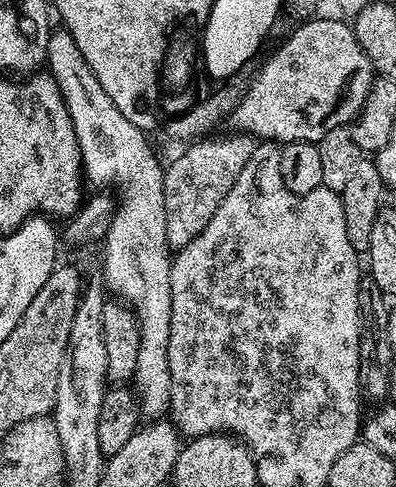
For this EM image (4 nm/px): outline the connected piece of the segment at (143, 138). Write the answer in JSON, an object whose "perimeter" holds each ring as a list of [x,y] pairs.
{"perimeter":[[[57,28],[49,35],[45,66],[50,78],[57,81],[59,92],[67,104],[67,112],[71,116],[71,124],[75,128],[75,140],[81,150],[81,165],[86,179],[94,182],[97,188],[112,188],[119,201],[116,203],[114,218],[103,241],[105,247],[104,285],[110,295],[116,296],[133,309],[139,324],[139,360],[135,360],[135,372],[131,379],[140,404],[141,413],[146,419],[164,419],[169,414],[171,400],[171,364],[167,360],[167,344],[171,340],[171,247],[167,240],[167,208],[163,196],[163,180],[165,172],[163,162],[157,159],[153,146],[149,143],[150,135],[140,130],[119,108],[115,108],[115,100],[103,92],[103,84],[95,80],[95,72],[91,72],[91,64],[83,60],[83,52],[79,52],[79,44],[75,44],[69,31]]]}

